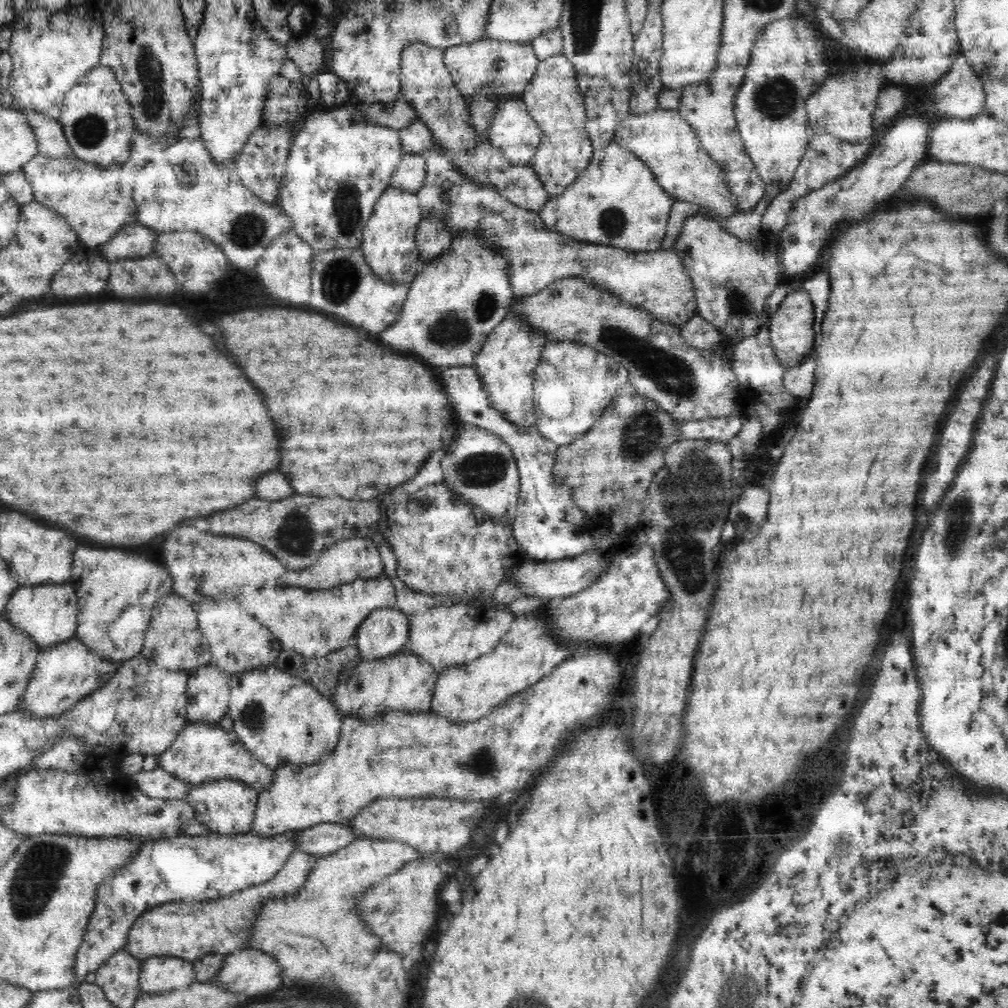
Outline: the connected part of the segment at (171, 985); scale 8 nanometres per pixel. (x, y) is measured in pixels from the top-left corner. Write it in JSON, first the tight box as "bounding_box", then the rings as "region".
{"bounding_box":[139,956,194,994],"region":[[[154,956],[141,962],[139,983],[142,993],[170,994],[177,989],[186,991],[194,980],[194,965],[183,958]]]}

